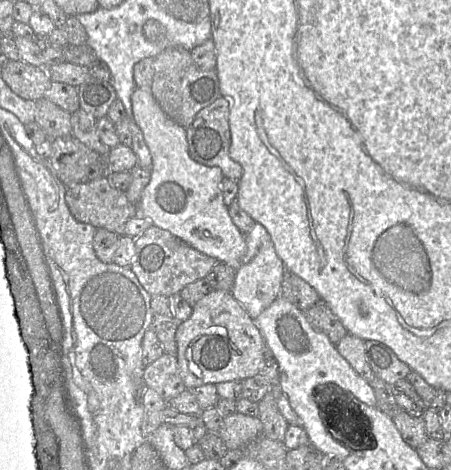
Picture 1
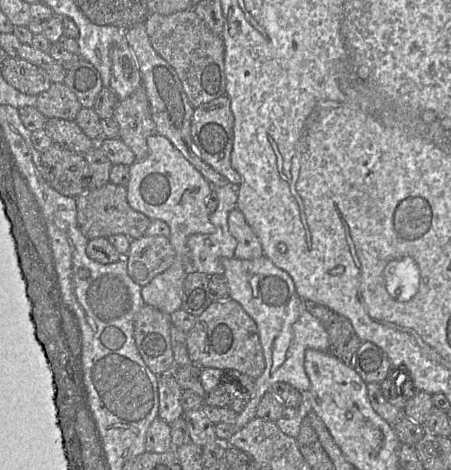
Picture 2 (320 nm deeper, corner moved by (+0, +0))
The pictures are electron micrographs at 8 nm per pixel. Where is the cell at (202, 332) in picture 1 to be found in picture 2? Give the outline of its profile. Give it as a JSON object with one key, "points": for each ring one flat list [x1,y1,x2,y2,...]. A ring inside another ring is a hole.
{"points":[[230,298,213,301,197,316,194,327,186,334,186,343,192,362,201,368,237,370,253,379,265,369,258,327,241,304]]}

